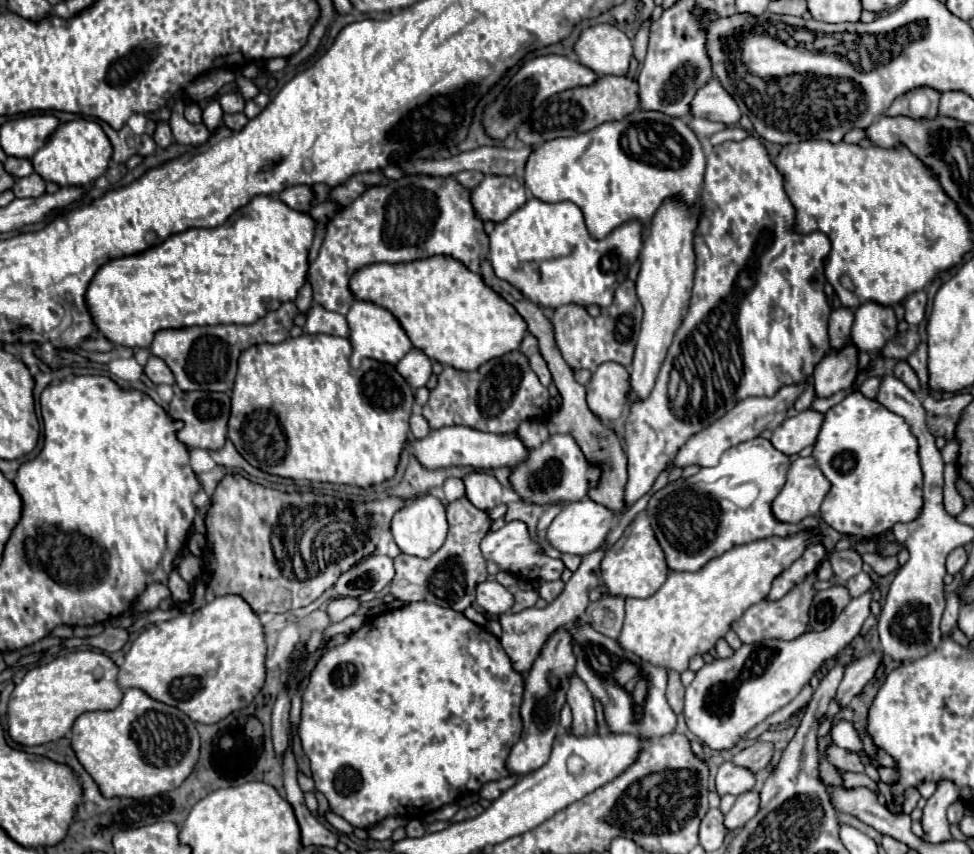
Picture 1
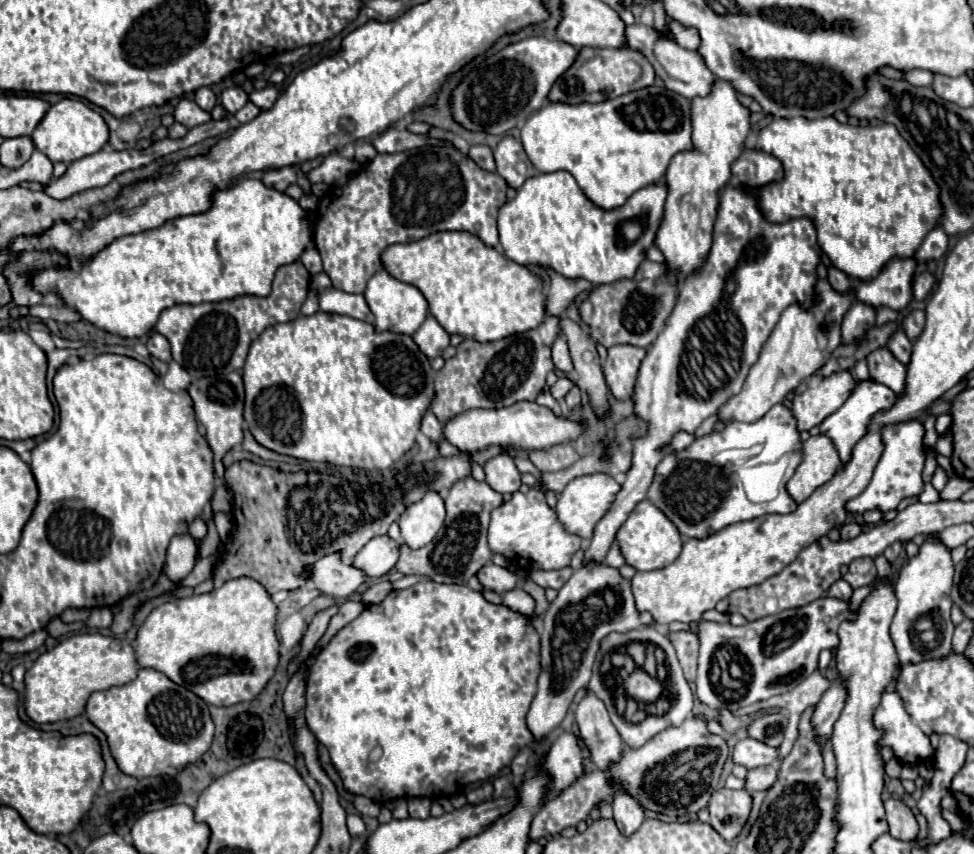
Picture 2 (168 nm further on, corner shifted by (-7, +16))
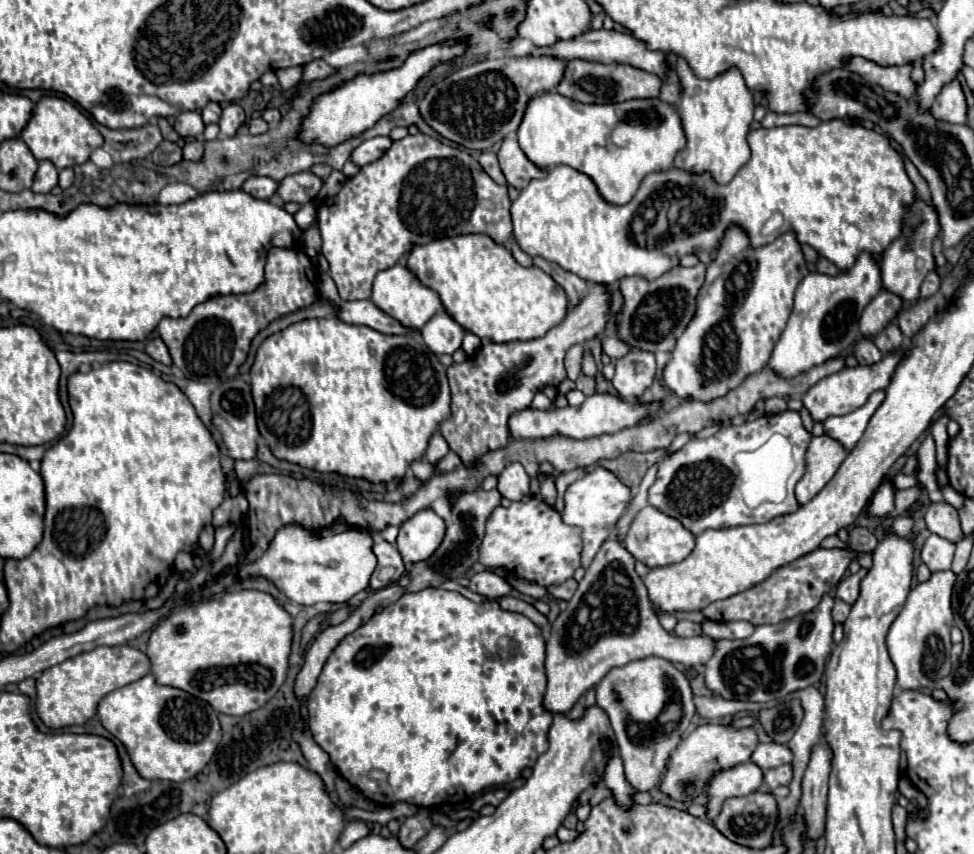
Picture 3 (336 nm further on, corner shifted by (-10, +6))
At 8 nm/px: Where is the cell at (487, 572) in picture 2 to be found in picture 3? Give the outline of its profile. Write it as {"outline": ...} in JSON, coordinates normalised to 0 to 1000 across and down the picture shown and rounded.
{"outline":[[[492,670],[484,674],[484,691],[488,691],[490,696],[496,696],[500,700],[516,700],[525,696],[525,686],[518,677],[506,672],[506,670]]]}

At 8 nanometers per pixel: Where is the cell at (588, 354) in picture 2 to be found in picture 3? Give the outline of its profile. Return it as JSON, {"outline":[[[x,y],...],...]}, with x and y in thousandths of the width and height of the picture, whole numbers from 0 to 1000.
{"outline":[[[601,410],[601,415],[599,415],[599,424],[597,424],[597,436],[601,438],[601,440],[613,440],[613,426],[611,426],[611,419],[609,419],[609,415],[605,412],[605,410]]]}

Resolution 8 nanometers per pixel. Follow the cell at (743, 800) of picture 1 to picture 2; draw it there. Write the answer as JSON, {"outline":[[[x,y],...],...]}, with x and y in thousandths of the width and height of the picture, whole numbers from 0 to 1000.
{"outline":[[[795,895],[772,899],[768,902],[768,909],[766,909],[766,925],[770,927],[786,925],[797,916],[797,909],[799,909],[799,899]]]}

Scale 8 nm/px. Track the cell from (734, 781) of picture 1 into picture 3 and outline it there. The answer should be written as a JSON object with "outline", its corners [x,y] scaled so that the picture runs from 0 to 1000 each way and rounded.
{"outline":[[[787,869],[787,871],[779,871],[775,876],[775,881],[771,883],[771,892],[777,895],[783,904],[810,895],[814,890],[814,883],[808,874],[800,874],[796,869]]]}

